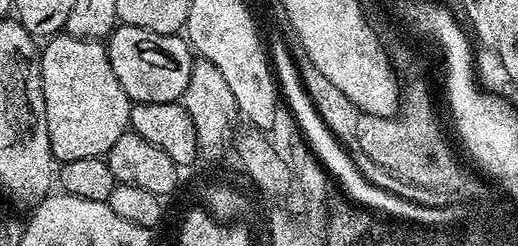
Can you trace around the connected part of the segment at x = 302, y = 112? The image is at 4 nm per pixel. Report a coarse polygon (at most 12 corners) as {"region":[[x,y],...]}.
{"region":[[267,35],[271,66],[318,164],[352,202],[421,227],[452,208],[412,203],[376,187],[316,112],[290,44]]}

